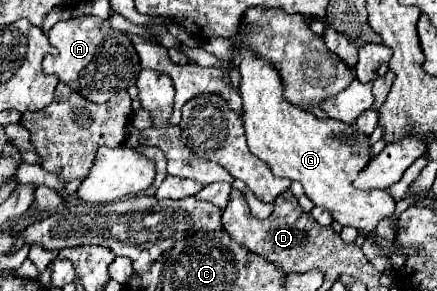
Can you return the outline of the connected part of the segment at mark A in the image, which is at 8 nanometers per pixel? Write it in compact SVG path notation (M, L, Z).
M80 16L58 22L48 32L50 46L54 48L42 62L44 74L56 74L60 82L70 86L82 98L90 102L106 102L116 92L136 84L140 74L140 60L128 42L128 36L110 28L108 20L98 16Z

